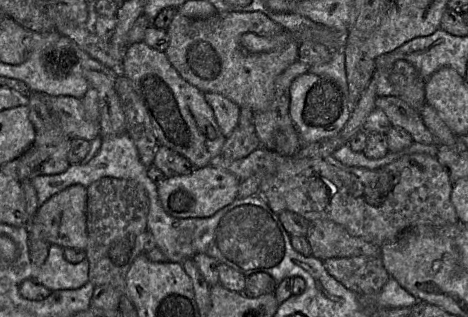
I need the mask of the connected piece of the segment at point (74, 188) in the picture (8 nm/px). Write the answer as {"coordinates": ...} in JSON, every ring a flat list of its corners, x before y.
{"coordinates":[[81,184,69,186,39,206,29,224,29,239,41,239,62,248,85,250,88,243,86,224,87,188]]}

